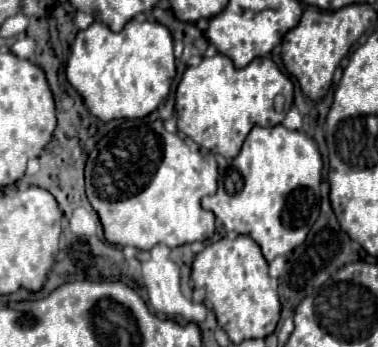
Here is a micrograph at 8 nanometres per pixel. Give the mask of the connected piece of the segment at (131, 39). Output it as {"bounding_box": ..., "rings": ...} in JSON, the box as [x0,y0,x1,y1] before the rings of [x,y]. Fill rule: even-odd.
{"bounding_box":[65,20,175,120],"rings":[[[129,20],[121,32],[111,32],[105,24],[93,22],[89,28],[79,30],[71,46],[71,54],[65,68],[67,80],[83,96],[89,112],[101,120],[115,118],[145,118],[151,114],[169,94],[175,78],[175,56],[173,38],[169,30],[159,22]]]}

